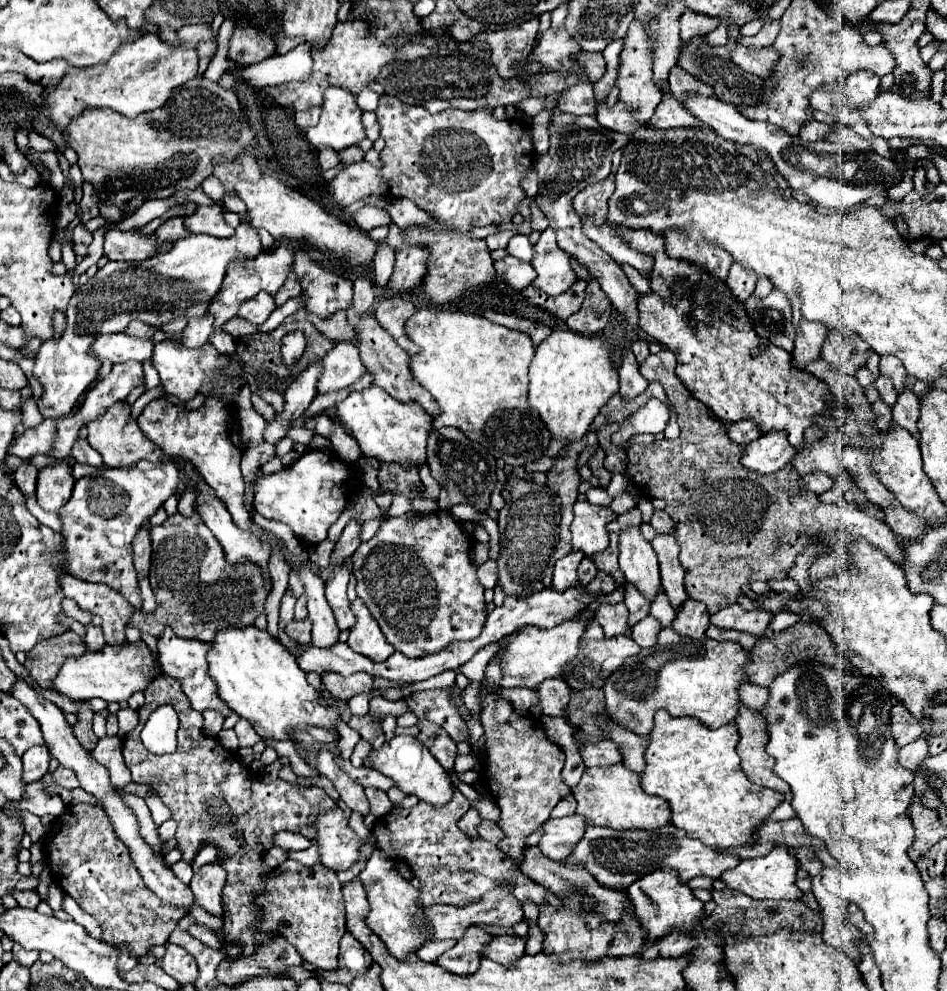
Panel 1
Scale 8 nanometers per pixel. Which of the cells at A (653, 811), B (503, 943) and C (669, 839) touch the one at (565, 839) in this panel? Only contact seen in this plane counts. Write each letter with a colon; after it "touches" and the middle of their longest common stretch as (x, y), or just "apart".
A: touches (582, 816)
B: apart
C: touches (576, 843)

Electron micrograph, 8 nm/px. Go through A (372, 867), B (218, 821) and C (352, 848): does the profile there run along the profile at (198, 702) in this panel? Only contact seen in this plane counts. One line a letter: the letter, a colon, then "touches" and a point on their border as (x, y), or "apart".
A: apart
B: touches (182, 692)
C: apart

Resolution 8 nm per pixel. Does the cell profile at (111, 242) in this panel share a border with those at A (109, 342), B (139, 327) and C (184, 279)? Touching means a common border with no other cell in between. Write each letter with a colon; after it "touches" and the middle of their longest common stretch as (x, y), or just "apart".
A: apart
B: apart
C: touches (142, 259)

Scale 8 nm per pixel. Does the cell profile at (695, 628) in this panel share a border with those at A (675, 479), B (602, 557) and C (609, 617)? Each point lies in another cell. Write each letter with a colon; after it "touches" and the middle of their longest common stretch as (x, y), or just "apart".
A: touches (702, 602)
B: apart
C: apart

